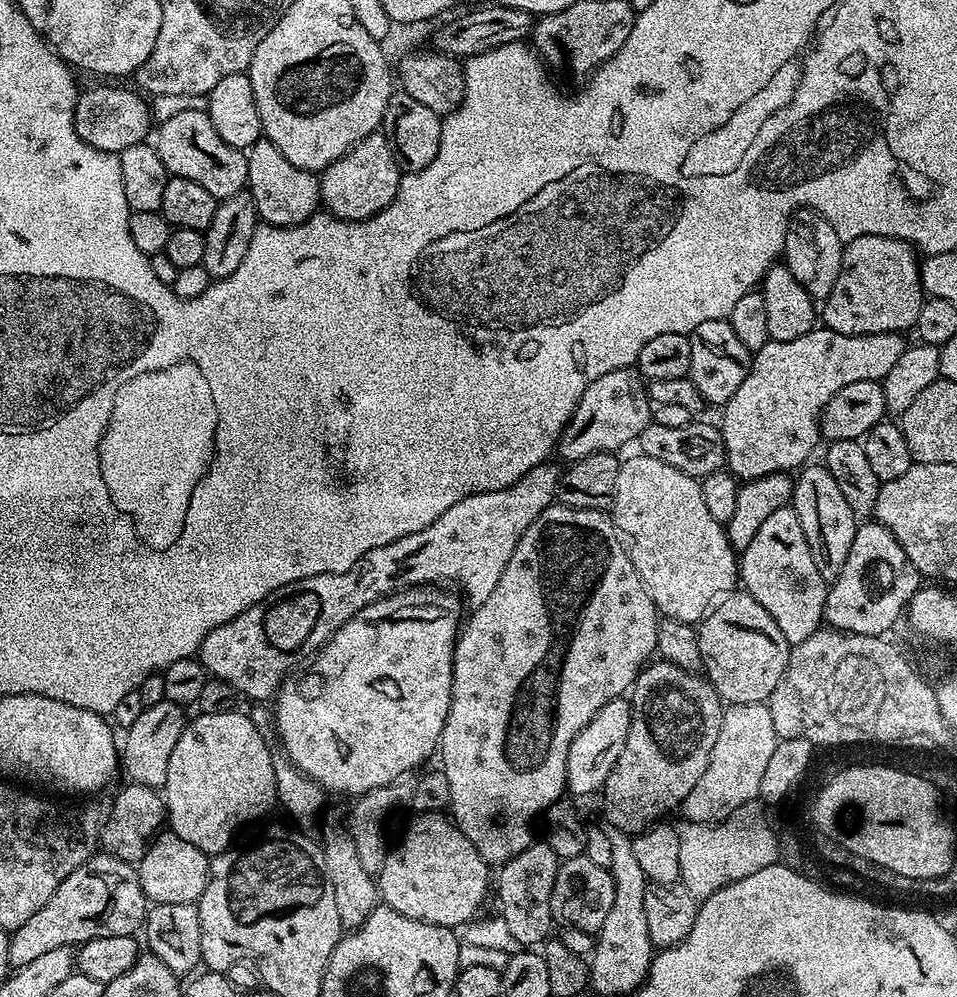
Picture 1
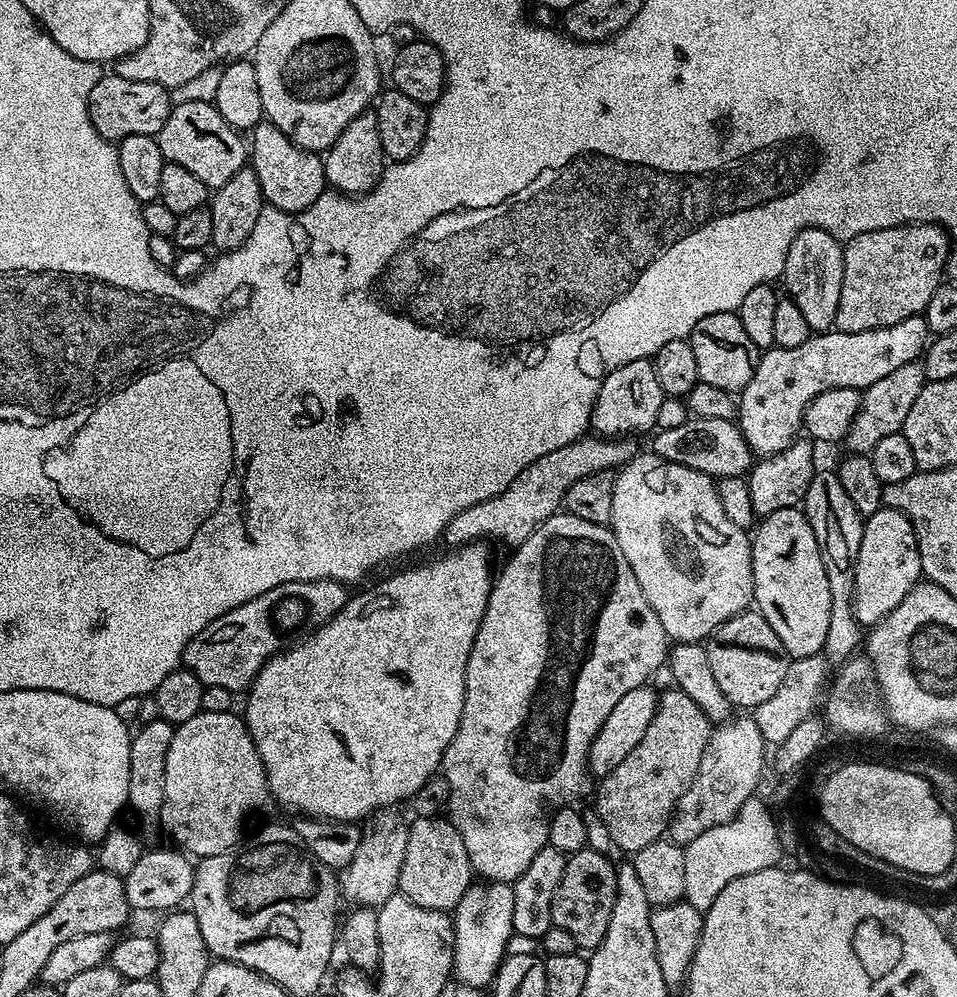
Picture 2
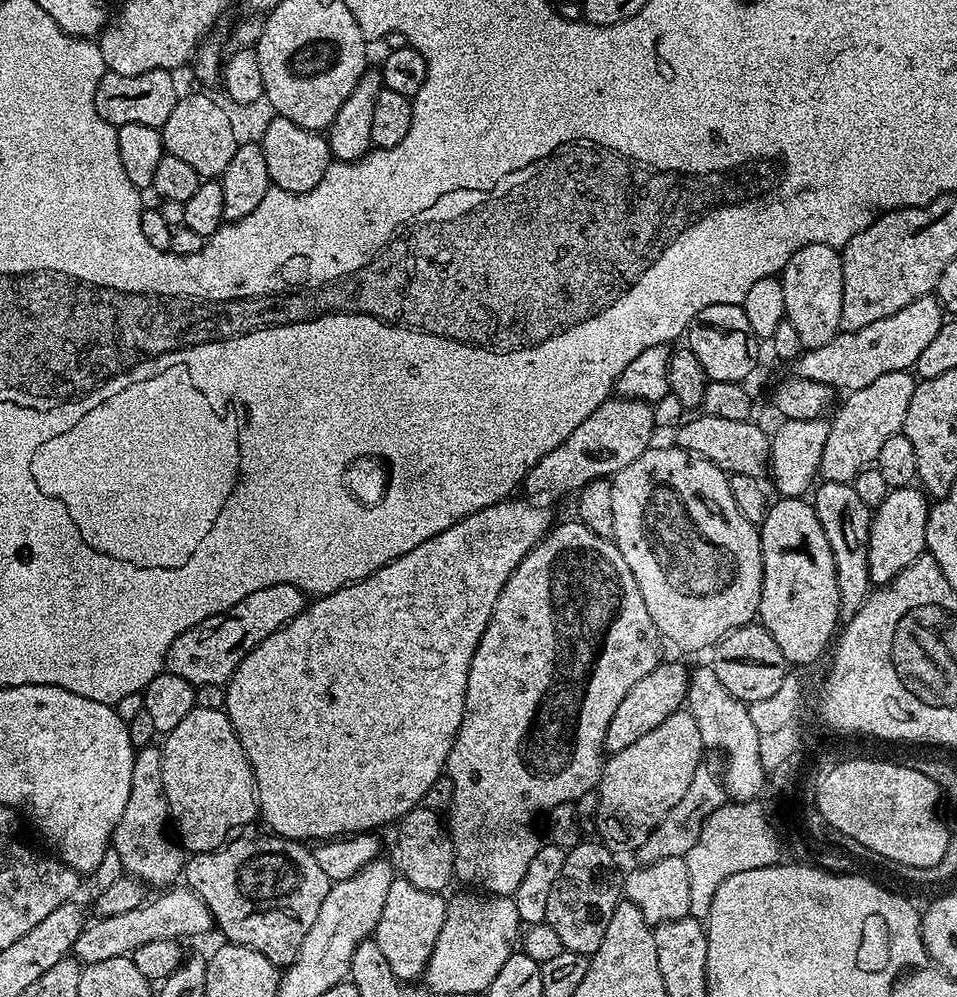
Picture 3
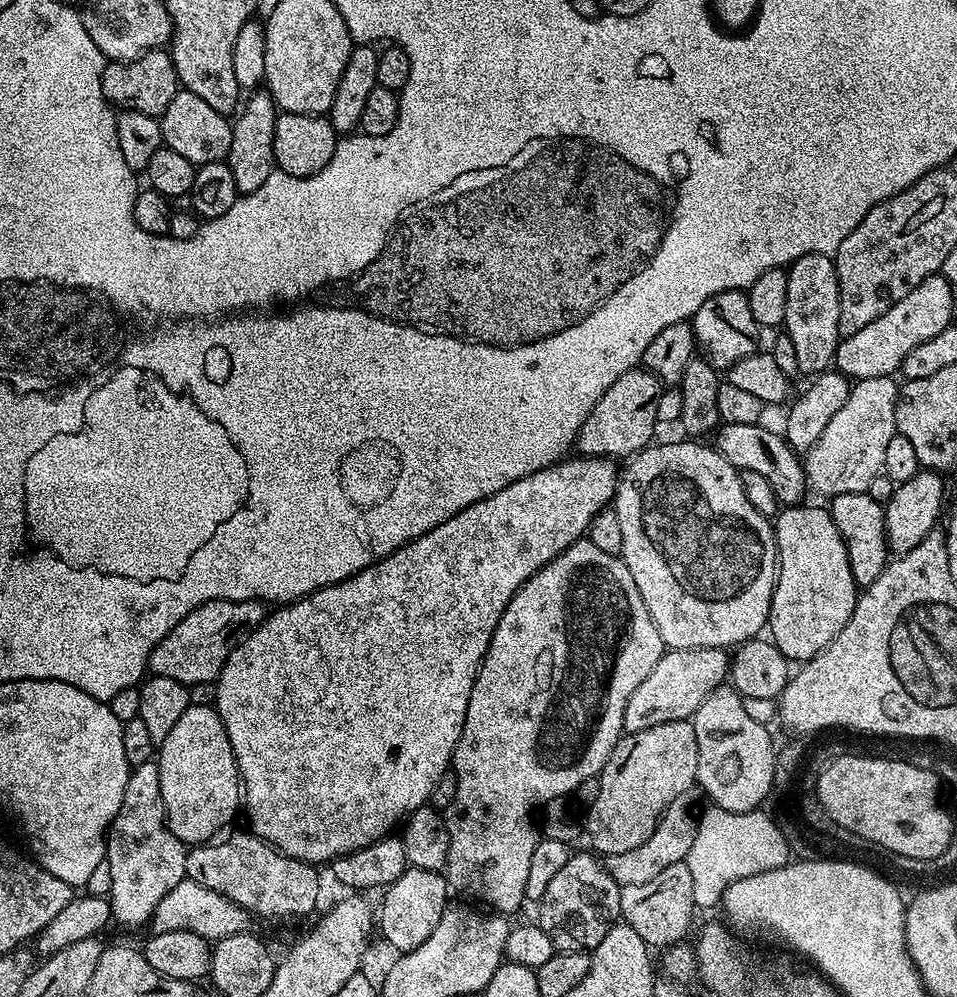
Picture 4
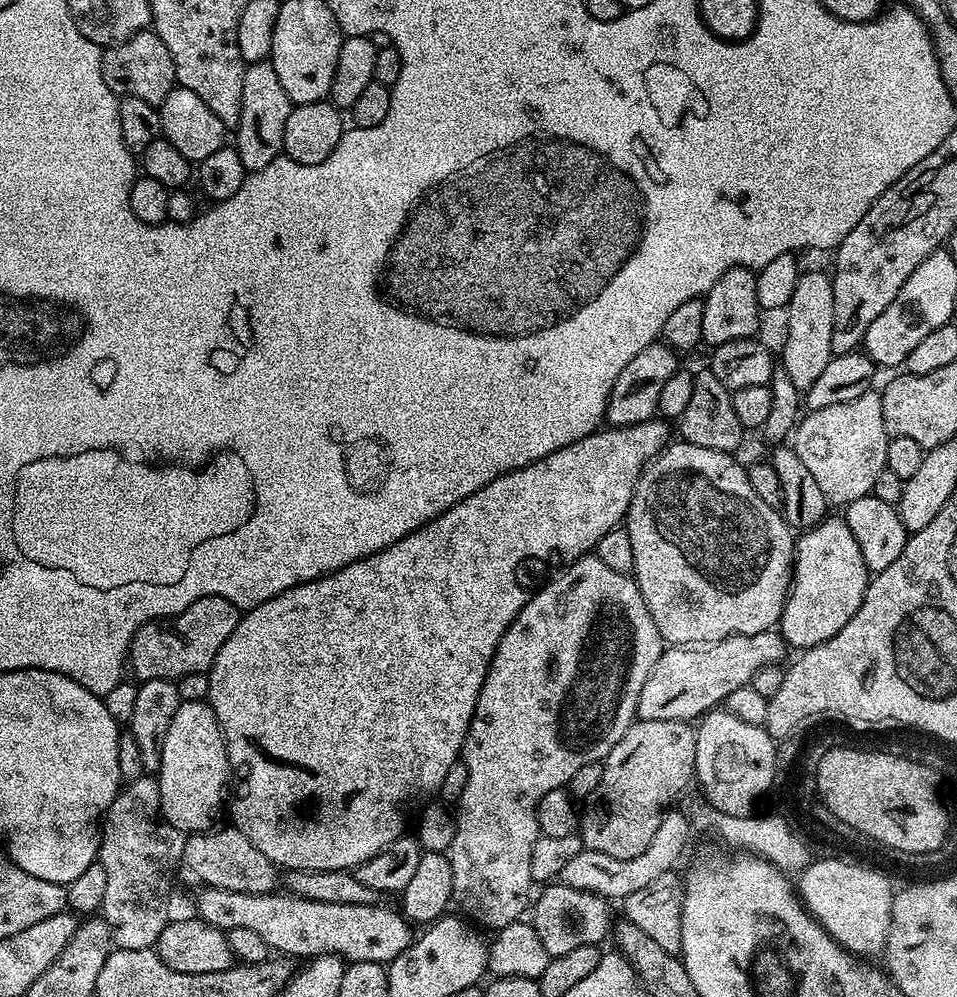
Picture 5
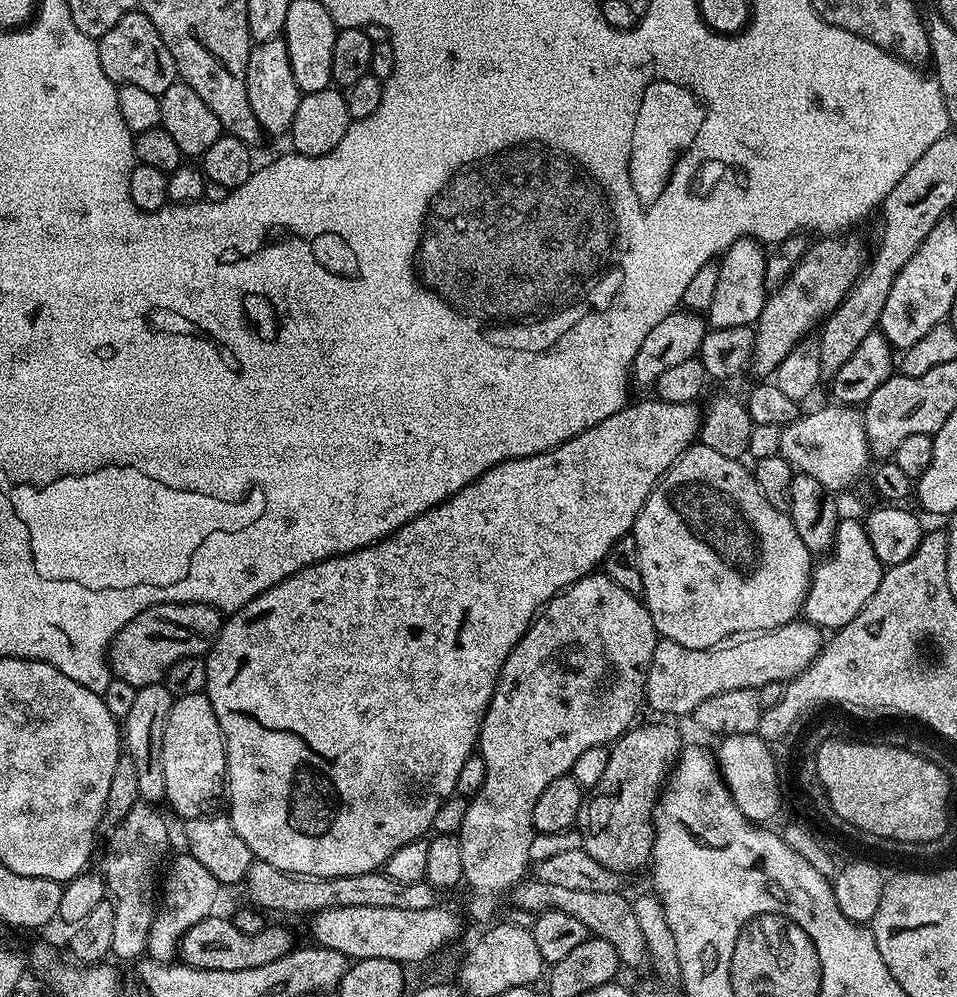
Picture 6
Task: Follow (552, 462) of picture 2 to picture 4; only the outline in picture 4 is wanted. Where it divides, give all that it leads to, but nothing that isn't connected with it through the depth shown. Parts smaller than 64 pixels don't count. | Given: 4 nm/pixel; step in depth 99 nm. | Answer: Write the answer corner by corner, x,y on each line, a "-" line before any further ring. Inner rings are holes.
643,366
626,370
602,398
598,398
598,406
590,410
586,422
582,422
580,432
576,436
575,451
581,456
606,456
631,458
642,449
653,443
658,421
658,398
662,391
660,379

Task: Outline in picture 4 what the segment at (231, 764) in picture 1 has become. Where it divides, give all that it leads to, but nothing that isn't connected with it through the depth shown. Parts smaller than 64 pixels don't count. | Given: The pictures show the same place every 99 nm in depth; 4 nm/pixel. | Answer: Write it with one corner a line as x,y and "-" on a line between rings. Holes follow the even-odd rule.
197,704
189,706
182,718
178,718
174,730
170,730
170,734
166,734
166,738
158,746
158,763
164,816
168,819
170,831
186,846
215,841
242,808
240,771
236,769
236,759
232,753
230,738
226,734
226,726
215,707
207,708

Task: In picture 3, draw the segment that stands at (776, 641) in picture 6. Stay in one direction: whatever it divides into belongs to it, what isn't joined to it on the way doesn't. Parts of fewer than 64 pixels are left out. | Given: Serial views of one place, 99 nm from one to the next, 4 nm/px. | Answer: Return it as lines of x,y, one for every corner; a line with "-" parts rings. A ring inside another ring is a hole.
662,662
642,682
638,682
622,698
618,710
614,710
614,718
610,718
610,727
606,729
604,739
605,753
611,754
626,750
626,746
634,746
642,734
650,734
658,722
666,722
670,714
681,711
682,705
688,699
688,677
689,669
680,664
668,664

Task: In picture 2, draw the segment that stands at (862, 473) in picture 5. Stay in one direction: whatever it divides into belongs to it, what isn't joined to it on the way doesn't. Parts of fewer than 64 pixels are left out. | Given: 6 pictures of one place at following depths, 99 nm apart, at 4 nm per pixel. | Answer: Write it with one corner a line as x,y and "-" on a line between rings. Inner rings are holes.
915,360
906,366
898,366
898,370
890,370
886,378
878,378
878,382
863,389
860,409
846,437
847,451
852,454
871,454
874,446
878,446
879,440
886,438
886,434
901,431
906,414
910,414
910,406
914,406
918,394
922,394
925,383
924,365
920,360

